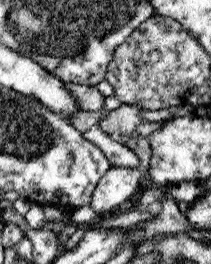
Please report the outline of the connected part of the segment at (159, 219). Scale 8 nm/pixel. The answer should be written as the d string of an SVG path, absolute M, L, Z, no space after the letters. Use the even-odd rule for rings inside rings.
M166 196L161 201L161 210L154 219L140 222L136 229L143 232L143 241L151 240L159 234L172 234L194 230L192 224L188 221L182 203L176 201L173 196Z

